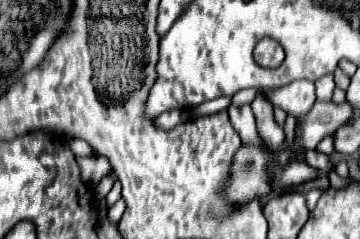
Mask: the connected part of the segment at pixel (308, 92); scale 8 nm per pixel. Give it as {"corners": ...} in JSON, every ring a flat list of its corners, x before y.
{"corners":[[294,81,280,89,264,91,263,96,274,106,281,107,288,114,300,118,306,114,316,101,314,83]]}

